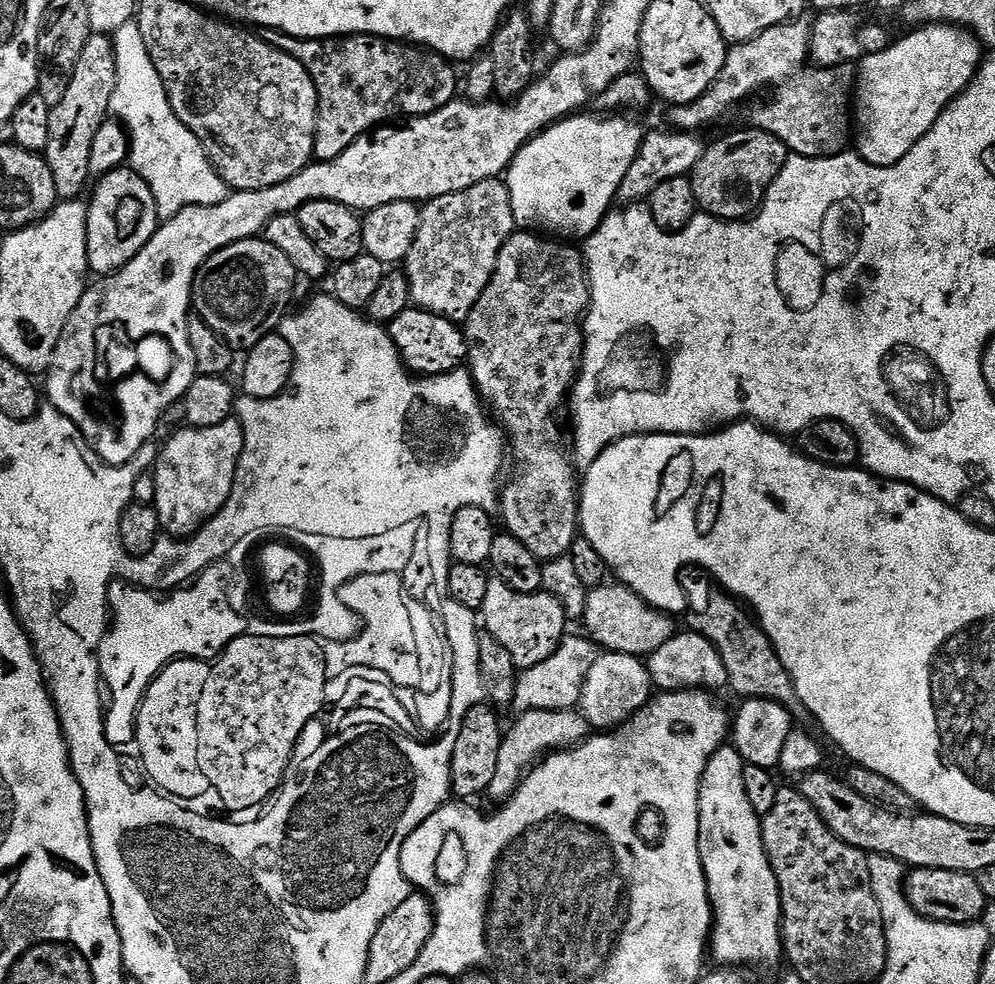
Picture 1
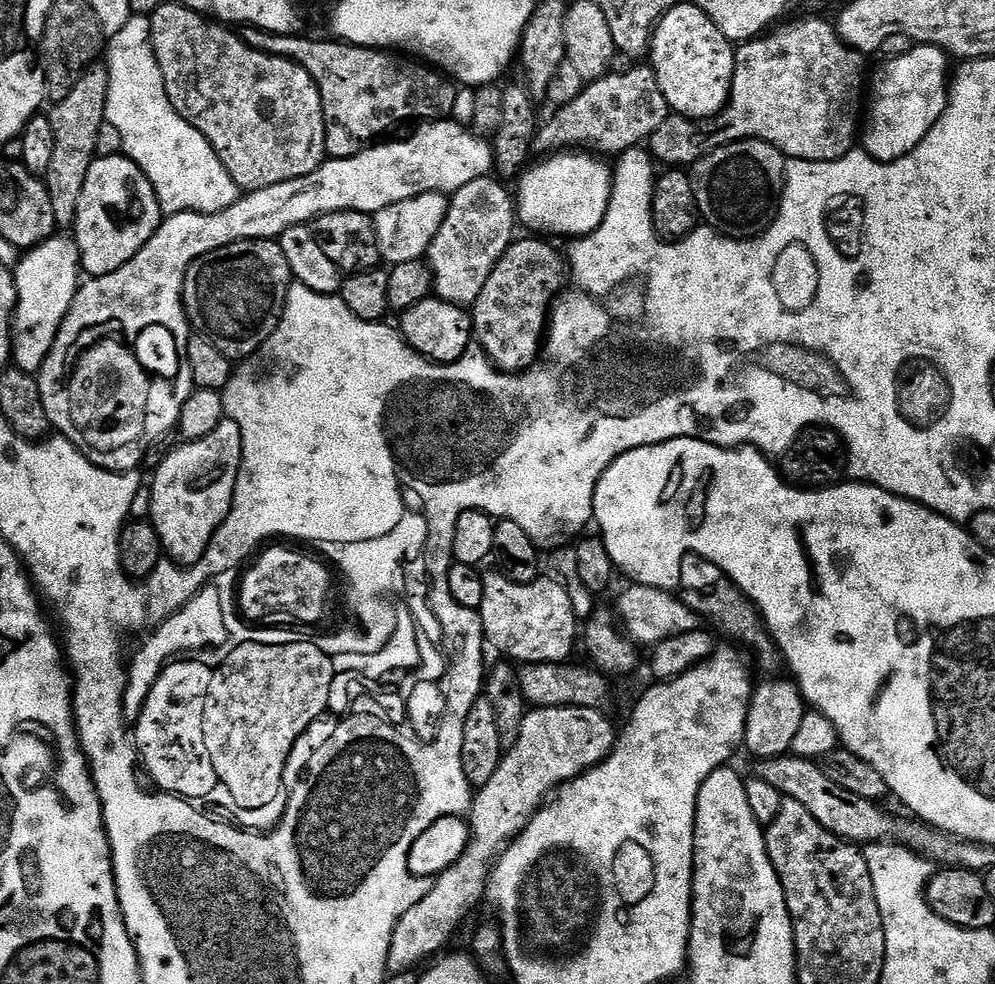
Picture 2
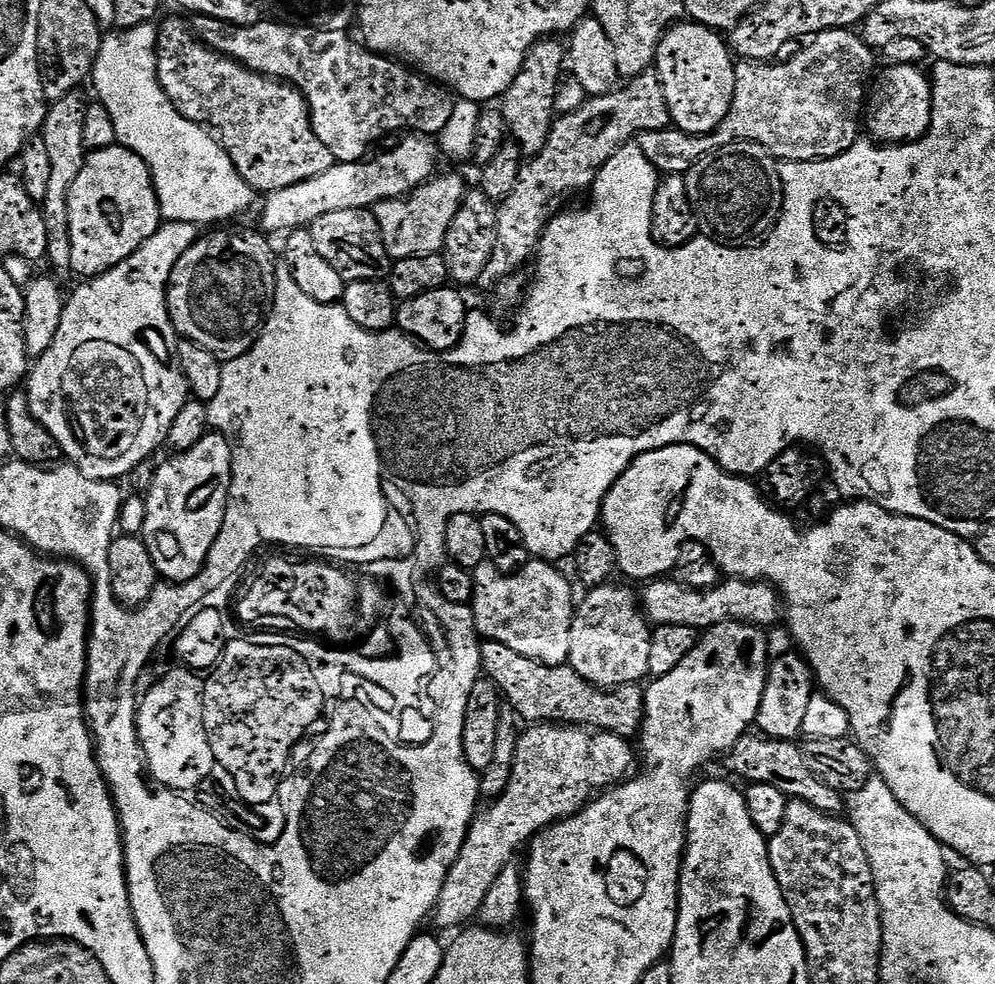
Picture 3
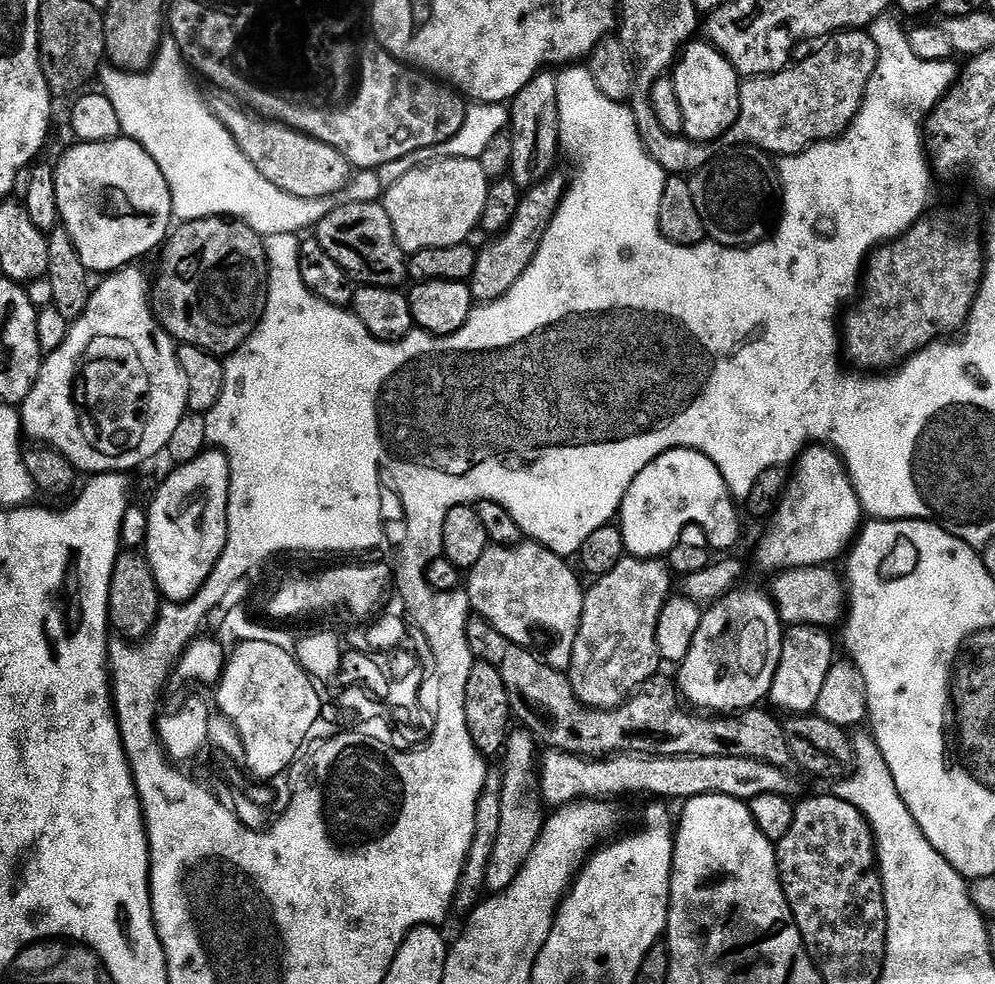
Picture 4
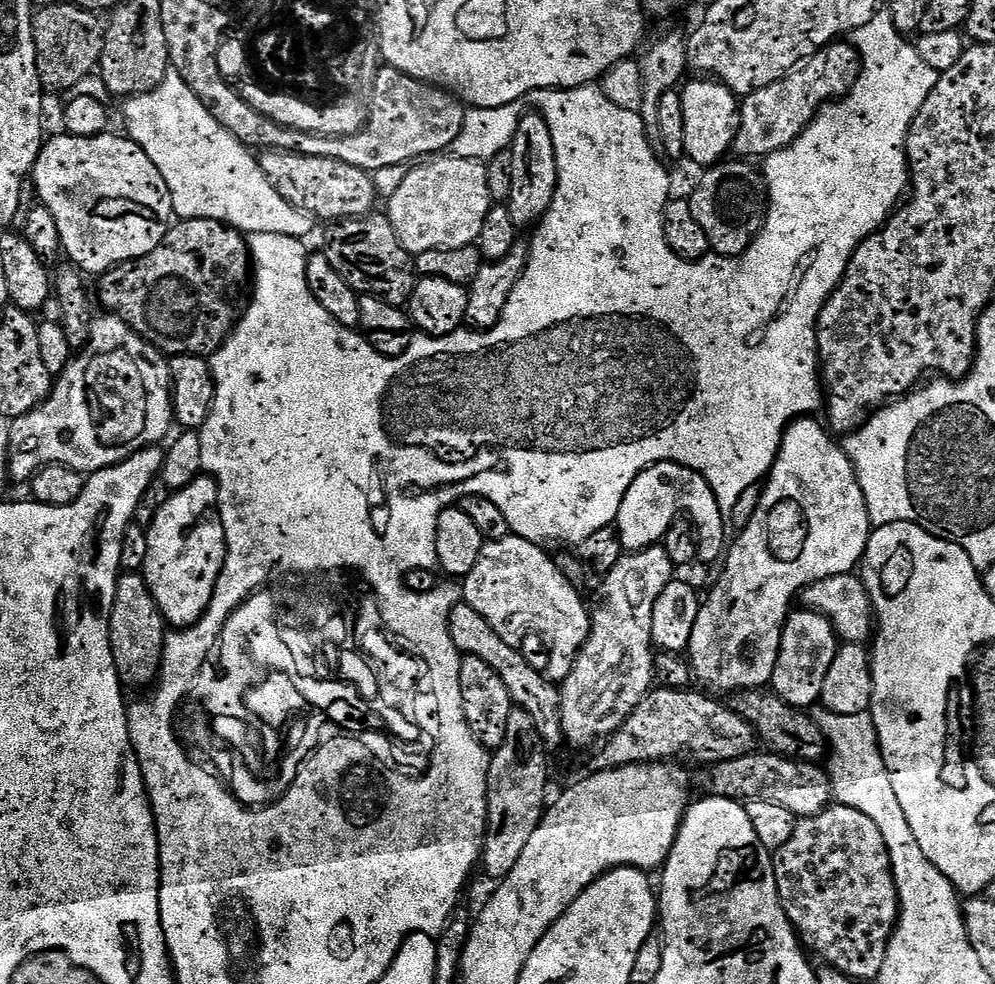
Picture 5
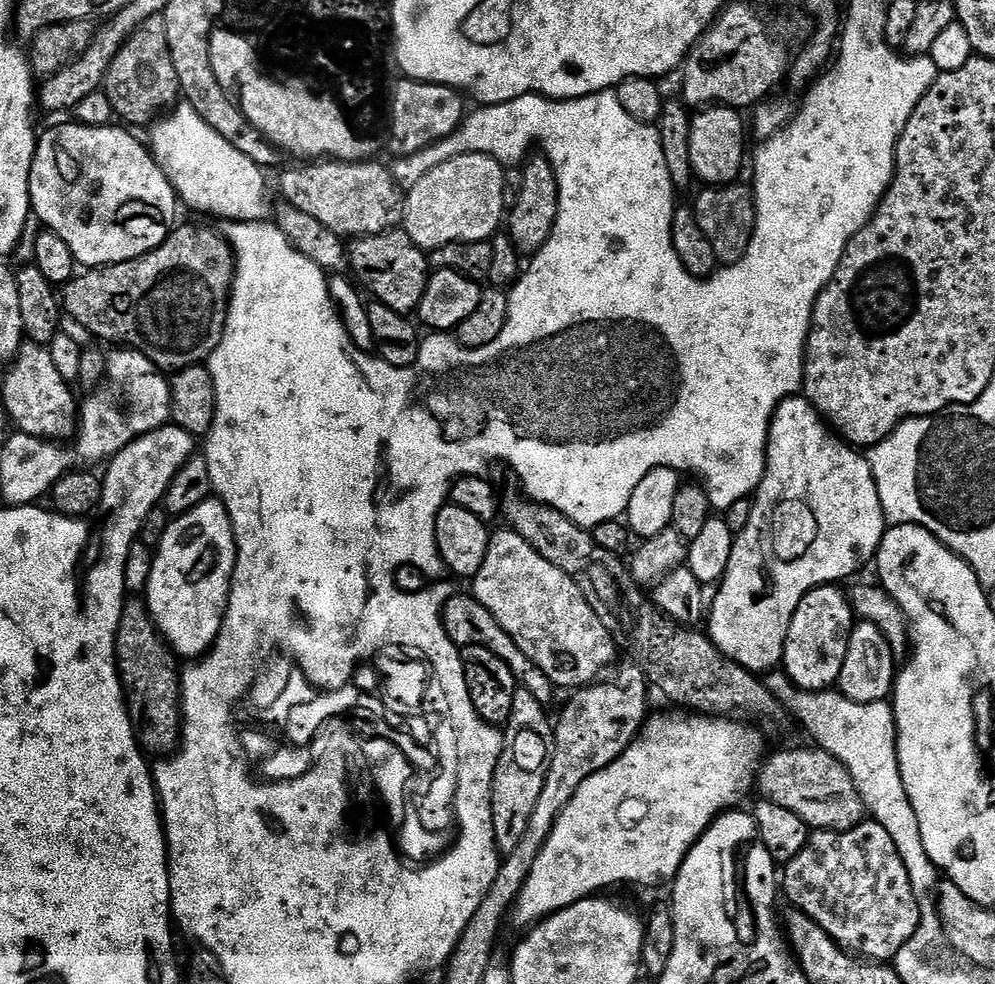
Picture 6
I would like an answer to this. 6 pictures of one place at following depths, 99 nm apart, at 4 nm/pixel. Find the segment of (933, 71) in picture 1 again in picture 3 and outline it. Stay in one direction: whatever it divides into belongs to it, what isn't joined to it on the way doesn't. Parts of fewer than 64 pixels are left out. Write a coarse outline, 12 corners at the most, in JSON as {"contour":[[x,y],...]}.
{"contour":[[893,64],[866,100],[867,135],[884,146],[922,139],[932,124],[923,67]]}

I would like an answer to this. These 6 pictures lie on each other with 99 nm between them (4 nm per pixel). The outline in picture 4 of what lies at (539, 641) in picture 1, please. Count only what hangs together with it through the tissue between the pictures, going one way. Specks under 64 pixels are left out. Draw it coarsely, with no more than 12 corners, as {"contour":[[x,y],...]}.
{"contour":[[535,542],[490,546],[466,576],[471,611],[572,660],[585,589]]}

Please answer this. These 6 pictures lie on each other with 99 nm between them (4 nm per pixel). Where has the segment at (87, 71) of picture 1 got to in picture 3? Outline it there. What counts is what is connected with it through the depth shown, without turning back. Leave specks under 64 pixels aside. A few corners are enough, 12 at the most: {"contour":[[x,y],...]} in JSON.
{"contour":[[86,100],[49,107],[42,135],[50,187],[42,202],[47,263],[73,275],[68,195],[84,165]]}

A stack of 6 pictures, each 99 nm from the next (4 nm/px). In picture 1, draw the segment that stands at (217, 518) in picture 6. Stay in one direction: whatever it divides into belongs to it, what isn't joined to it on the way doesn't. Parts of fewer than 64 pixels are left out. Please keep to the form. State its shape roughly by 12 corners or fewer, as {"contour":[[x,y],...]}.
{"contour":[[239,420],[184,426],[156,460],[160,527],[187,538],[226,506]]}

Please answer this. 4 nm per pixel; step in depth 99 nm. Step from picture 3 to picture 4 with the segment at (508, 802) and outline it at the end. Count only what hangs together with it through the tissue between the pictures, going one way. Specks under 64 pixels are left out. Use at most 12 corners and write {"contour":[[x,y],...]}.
{"contour":[[548,750],[545,805],[793,795],[783,768],[744,758],[599,760]]}

